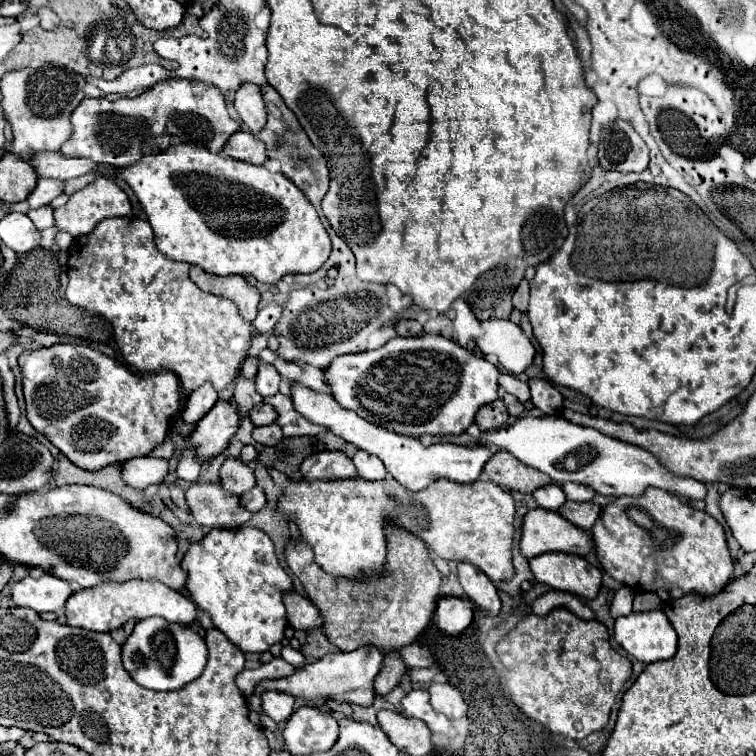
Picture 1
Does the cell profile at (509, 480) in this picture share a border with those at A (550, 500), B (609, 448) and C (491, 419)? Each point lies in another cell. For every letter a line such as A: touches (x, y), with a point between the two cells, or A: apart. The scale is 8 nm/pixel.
A: touches (541, 486)
B: touches (527, 464)
C: apart

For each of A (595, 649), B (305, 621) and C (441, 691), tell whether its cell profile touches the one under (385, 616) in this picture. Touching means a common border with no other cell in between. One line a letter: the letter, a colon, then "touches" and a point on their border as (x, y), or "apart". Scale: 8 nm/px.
A: apart
B: touches (318, 610)
C: apart

